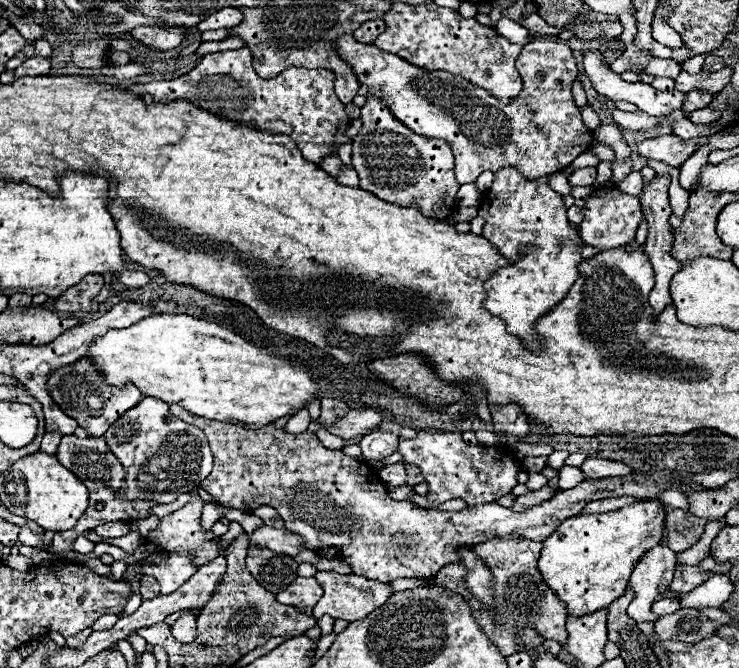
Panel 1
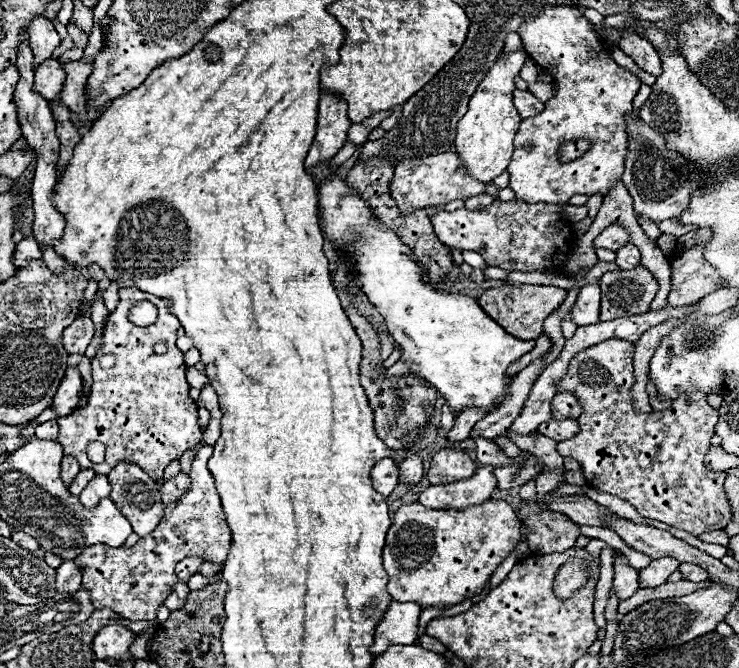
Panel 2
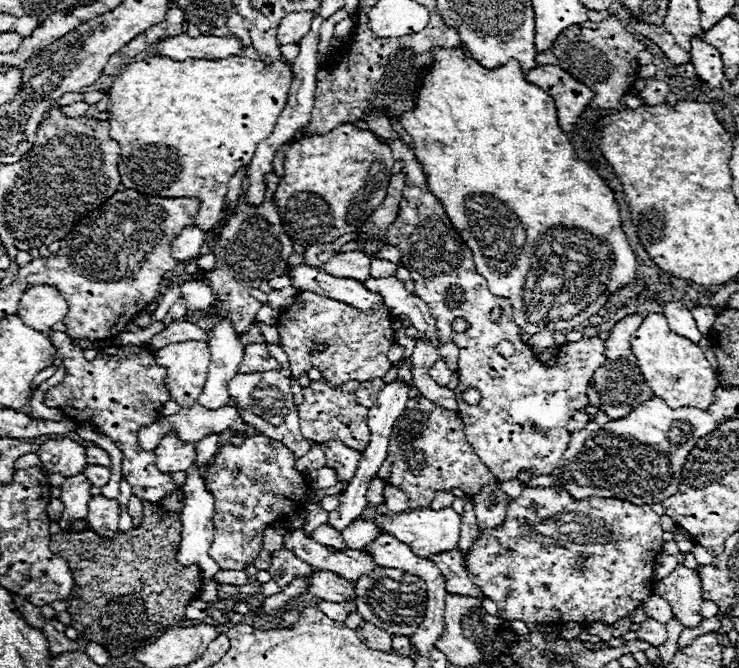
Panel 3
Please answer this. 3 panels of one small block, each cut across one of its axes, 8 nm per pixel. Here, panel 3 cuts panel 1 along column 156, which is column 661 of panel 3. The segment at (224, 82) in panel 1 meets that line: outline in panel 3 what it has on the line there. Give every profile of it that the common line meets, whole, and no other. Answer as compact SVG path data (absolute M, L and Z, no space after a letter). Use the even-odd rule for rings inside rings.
M648 78L644 90L642 90L638 96L642 98L644 104L648 104L648 106L658 106L658 104L666 102L668 92L670 92L670 86L668 86L666 82L656 80L656 78Z

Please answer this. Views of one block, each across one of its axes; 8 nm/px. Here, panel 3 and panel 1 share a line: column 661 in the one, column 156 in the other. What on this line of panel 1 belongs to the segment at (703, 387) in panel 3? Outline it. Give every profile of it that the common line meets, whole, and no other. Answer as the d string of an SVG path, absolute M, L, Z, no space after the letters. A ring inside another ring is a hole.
M152 314L128 328L108 330L90 346L86 356L96 362L96 368L104 374L106 382L116 386L132 382L144 396L154 396L168 404L180 404L202 418L240 422L256 430L278 418L286 418L292 412L296 414L304 410L310 400L320 400L320 386L304 362L270 354L266 348L258 348L214 322L198 320L188 314Z

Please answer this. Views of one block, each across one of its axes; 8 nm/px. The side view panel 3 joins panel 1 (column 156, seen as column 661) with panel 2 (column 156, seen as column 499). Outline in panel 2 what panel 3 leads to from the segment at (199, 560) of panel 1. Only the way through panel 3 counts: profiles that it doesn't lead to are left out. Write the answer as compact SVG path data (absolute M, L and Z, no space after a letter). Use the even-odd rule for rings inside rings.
M196 446L196 456L190 470L190 490L180 498L176 506L164 508L160 524L152 534L148 534L148 538L140 538L132 548L88 546L88 550L76 558L82 572L82 584L90 590L94 608L108 606L132 622L152 620L156 618L156 608L164 604L164 598L172 592L172 586L178 580L174 566L180 560L188 556L210 558L216 562L226 560L232 534L224 518L214 478L206 468L210 456L212 446Z

